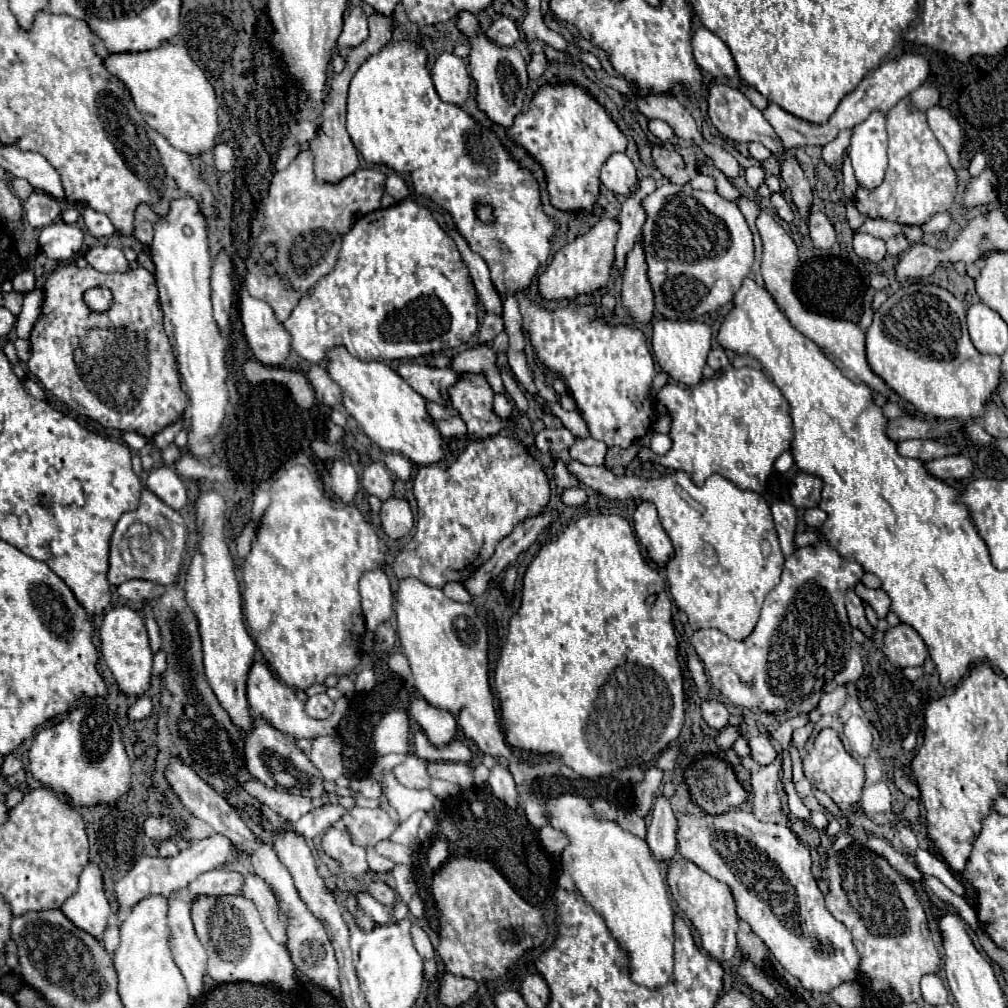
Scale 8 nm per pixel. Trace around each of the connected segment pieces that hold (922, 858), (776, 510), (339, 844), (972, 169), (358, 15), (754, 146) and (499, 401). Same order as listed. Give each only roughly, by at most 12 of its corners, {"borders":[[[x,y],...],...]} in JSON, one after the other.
{"borders":[[[925,849],[915,851],[923,875],[943,881],[963,897],[963,885],[955,881],[949,867]],[[785,501],[771,505],[781,551],[795,553],[795,509]],[[327,829],[323,851],[353,879],[367,871],[363,847],[347,833]],[[977,149],[969,173],[979,175],[987,167],[987,155]],[[345,11],[339,47],[357,47],[369,37],[367,13]],[[749,143],[751,157],[757,161],[767,161],[771,151],[765,145]],[[495,395],[493,407],[499,417],[509,417],[513,403],[507,395]]]}

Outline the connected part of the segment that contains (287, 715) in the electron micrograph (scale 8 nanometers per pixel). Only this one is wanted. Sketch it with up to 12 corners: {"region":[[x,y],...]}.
{"region":[[253,661],[247,703],[289,737],[333,735],[347,715],[335,701],[329,719],[311,719],[295,689]]}

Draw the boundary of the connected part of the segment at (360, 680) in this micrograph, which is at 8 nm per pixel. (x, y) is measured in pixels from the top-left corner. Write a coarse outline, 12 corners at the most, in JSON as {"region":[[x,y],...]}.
{"region":[[363,669],[357,675],[357,691],[375,687],[373,669]]}

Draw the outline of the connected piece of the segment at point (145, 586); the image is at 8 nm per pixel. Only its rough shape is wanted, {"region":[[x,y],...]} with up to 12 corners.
{"region":[[129,579],[117,593],[129,601],[151,599],[155,583]]}

